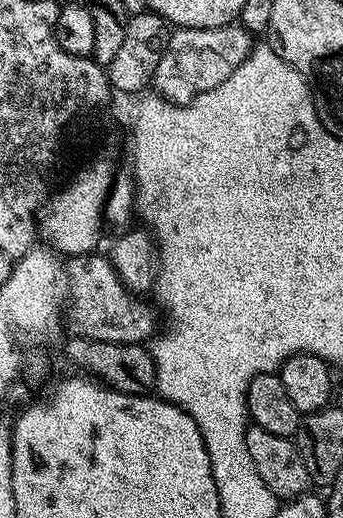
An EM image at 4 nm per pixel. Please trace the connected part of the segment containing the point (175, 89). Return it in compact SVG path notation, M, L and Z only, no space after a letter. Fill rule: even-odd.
M237 22L218 28L177 28L165 43L159 66L155 66L152 87L168 103L190 104L199 94L215 90L219 82L227 82L250 51L251 33Z

